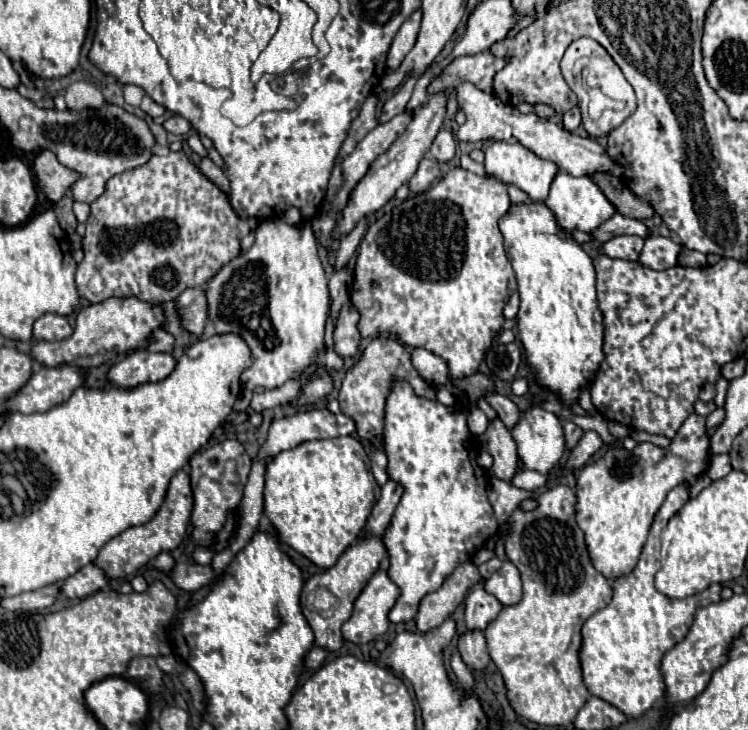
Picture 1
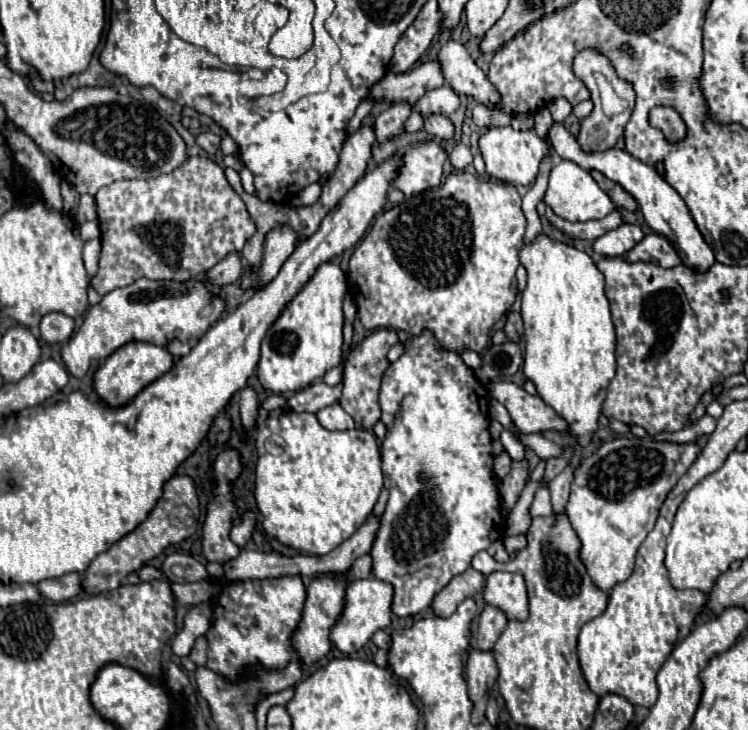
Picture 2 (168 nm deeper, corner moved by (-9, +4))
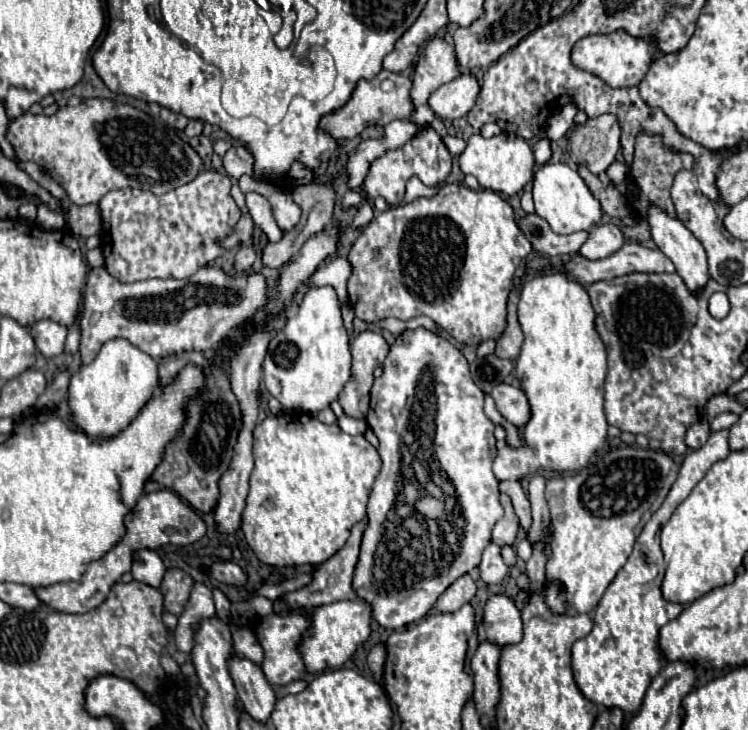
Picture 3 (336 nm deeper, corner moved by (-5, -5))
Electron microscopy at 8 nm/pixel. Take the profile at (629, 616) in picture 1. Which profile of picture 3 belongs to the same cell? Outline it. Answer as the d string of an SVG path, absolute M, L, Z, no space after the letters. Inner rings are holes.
M716 431L710 435L706 445L702 445L696 451L690 451L684 457L684 463L668 497L652 515L652 519L644 525L626 565L618 571L618 575L604 591L592 617L592 631L572 645L574 679L584 697L592 703L602 707L618 707L626 713L636 713L638 705L642 705L642 697L650 681L658 675L664 663L664 657L658 649L658 631L668 621L676 619L682 611L682 605L666 601L660 591L666 569L660 549L660 529L670 519L670 513L690 495L696 483L706 475L706 471L716 461L726 459L728 453L730 447L726 441L726 431Z

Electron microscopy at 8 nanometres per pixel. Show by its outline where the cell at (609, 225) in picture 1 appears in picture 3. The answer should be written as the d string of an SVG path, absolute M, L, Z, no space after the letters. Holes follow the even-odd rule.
M524 215L518 221L518 229L522 235L532 243L532 247L544 255L572 255L576 253L582 243L586 241L586 231L570 233L570 235L556 235L550 225L540 219L538 215Z

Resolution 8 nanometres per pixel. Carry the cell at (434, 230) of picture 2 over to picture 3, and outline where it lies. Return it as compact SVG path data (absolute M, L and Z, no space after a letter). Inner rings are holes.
M446 183L434 197L420 197L408 205L390 207L362 229L348 253L348 261L354 265L354 273L348 279L350 305L356 317L366 323L382 317L406 321L426 315L456 341L480 345L488 339L502 337L512 277L530 251L532 245L518 233L512 207L498 193Z

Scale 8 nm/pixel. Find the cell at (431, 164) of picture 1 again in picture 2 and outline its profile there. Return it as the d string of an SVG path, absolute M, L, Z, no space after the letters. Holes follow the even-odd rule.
M436 142L418 144L404 154L404 166L400 168L400 174L392 186L402 190L406 196L434 188L442 180L444 162L446 152Z

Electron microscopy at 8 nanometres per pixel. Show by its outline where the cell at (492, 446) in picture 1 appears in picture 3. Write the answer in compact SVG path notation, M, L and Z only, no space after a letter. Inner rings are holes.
M500 495L500 503L504 507L504 517L498 521L498 525L492 531L492 541L500 547L504 545L514 545L518 537L518 517L514 513L514 507L510 505L508 495Z

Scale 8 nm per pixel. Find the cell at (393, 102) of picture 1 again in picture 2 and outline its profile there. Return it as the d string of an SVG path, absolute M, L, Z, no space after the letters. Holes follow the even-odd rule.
M398 102L398 104L392 104L388 110L384 110L376 118L376 124L374 124L376 140L382 144L382 142L390 140L390 136L400 134L402 124L404 124L408 114L410 114L410 104L408 102Z

